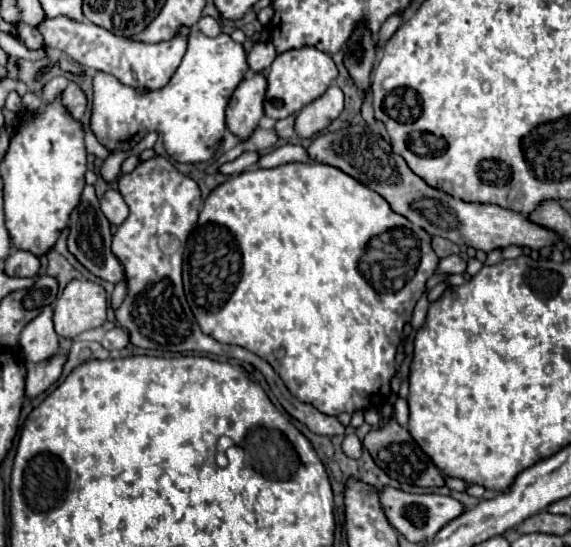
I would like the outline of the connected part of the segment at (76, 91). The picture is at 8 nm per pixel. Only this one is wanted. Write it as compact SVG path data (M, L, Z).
M70 83L64 91L62 91L62 103L68 107L68 111L80 119L86 111L86 105L88 105L88 99L86 99L86 93L76 85L76 83Z

